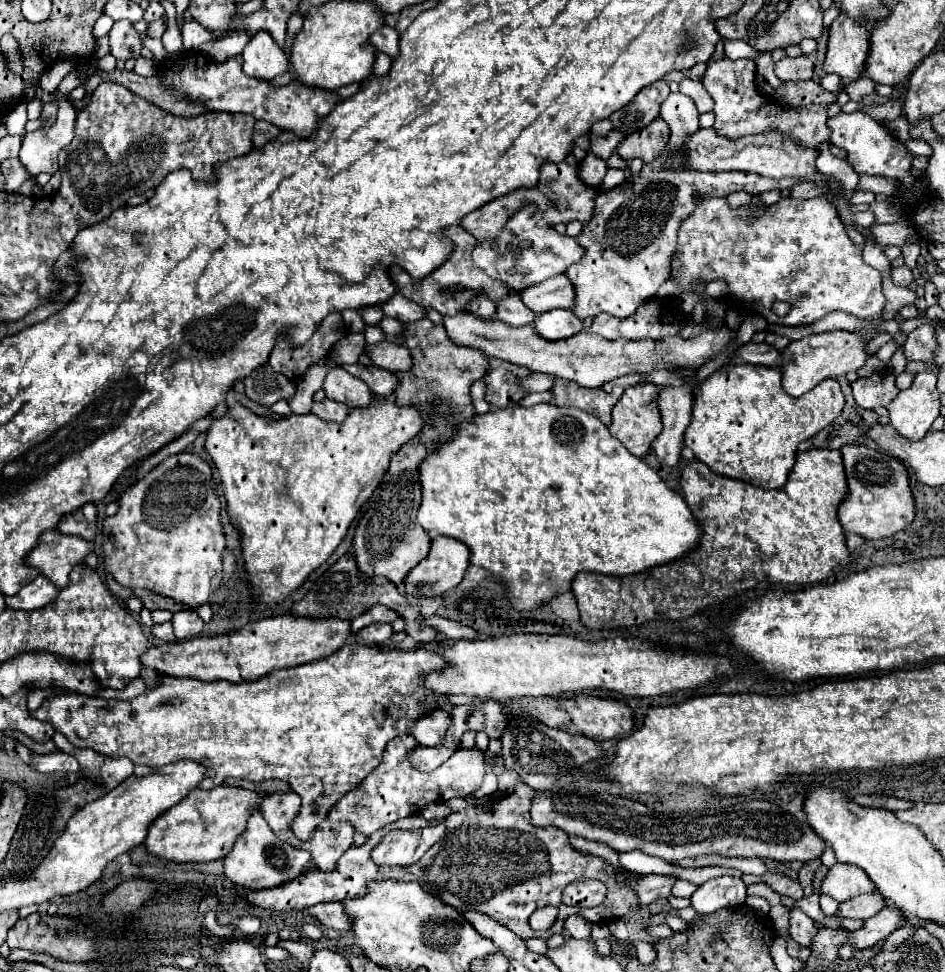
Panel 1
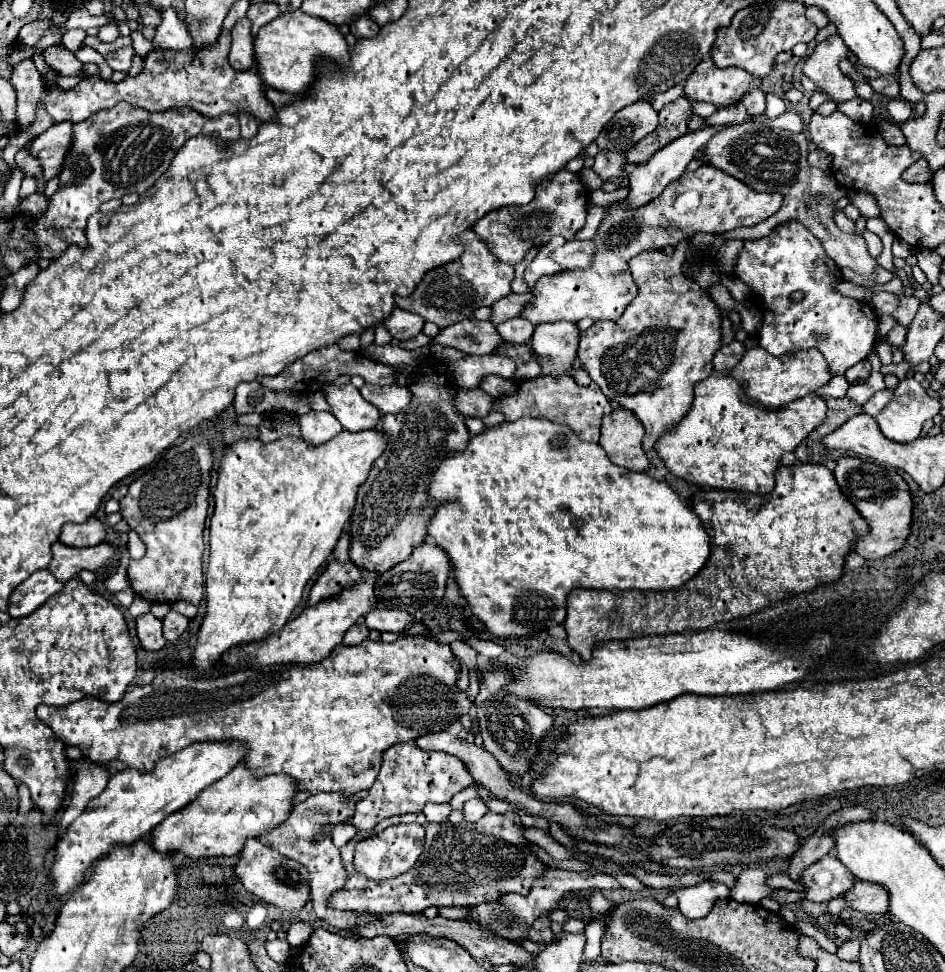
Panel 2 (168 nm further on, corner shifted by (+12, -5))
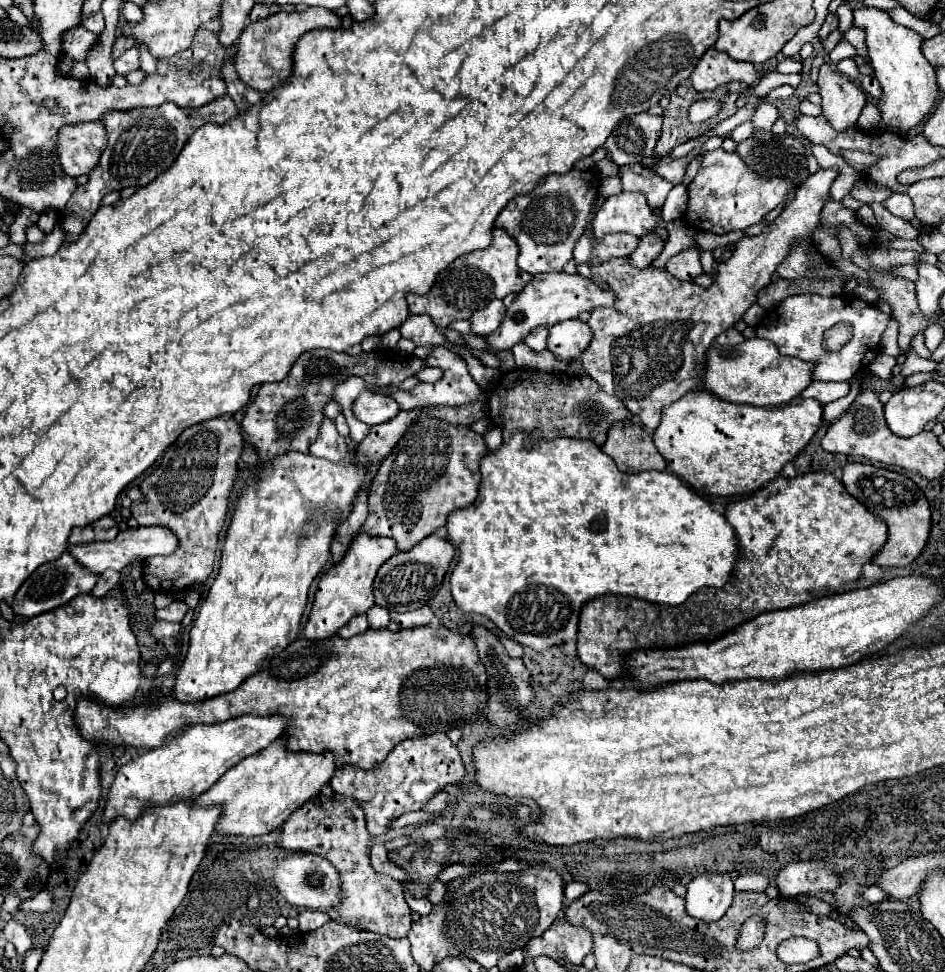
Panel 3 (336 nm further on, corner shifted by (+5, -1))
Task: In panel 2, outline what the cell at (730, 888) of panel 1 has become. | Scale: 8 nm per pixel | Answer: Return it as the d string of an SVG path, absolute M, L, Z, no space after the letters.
M700 882L690 888L678 888L674 894L678 896L678 910L686 918L704 918L716 900L730 896L730 890L720 882Z

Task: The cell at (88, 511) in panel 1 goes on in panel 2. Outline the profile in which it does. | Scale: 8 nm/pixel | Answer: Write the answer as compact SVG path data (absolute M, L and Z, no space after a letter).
M88 518L84 524L66 524L60 534L60 542L68 546L96 546L106 540L106 526L98 518Z

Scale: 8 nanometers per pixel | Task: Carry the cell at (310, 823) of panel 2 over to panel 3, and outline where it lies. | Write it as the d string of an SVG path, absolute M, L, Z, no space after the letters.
M319 794L295 810L279 828L277 844L287 850L315 852L327 858L341 878L341 902L335 906L339 922L359 930L371 930L389 938L403 938L411 928L411 908L403 898L401 882L379 874L371 866L371 836L365 828L363 810L351 796Z

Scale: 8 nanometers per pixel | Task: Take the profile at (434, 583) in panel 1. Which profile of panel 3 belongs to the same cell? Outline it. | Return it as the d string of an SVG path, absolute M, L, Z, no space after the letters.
M435 534L421 540L415 548L403 554L391 556L377 572L375 578L375 604L387 610L415 610L425 606L441 588L443 576L449 570L449 564L455 556L455 548L449 540L441 540Z

